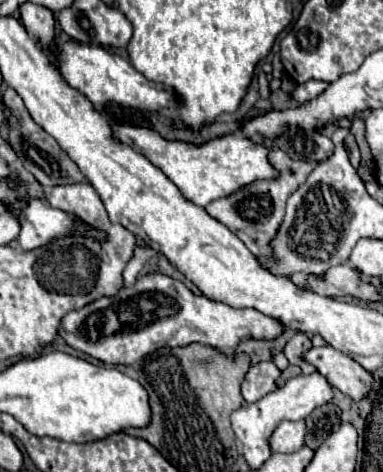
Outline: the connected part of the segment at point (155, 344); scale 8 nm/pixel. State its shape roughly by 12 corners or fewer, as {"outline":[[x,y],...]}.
{"outline":[[144,275],[70,311],[60,335],[102,363],[222,351],[282,323]]}

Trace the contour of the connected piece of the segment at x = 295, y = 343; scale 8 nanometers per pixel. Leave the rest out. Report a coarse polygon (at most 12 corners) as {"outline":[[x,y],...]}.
{"outline":[[300,331],[286,343],[284,355],[300,365],[304,375],[316,371],[302,361],[306,349],[312,347],[308,335]]}

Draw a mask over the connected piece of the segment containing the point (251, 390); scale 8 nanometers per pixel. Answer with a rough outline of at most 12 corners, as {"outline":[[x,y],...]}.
{"outline":[[272,361],[252,365],[242,383],[246,403],[276,391],[280,369]]}

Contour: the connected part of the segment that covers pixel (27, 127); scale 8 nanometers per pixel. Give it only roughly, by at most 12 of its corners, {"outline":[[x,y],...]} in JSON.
{"outline":[[12,87],[8,143],[44,187],[86,181]]}

